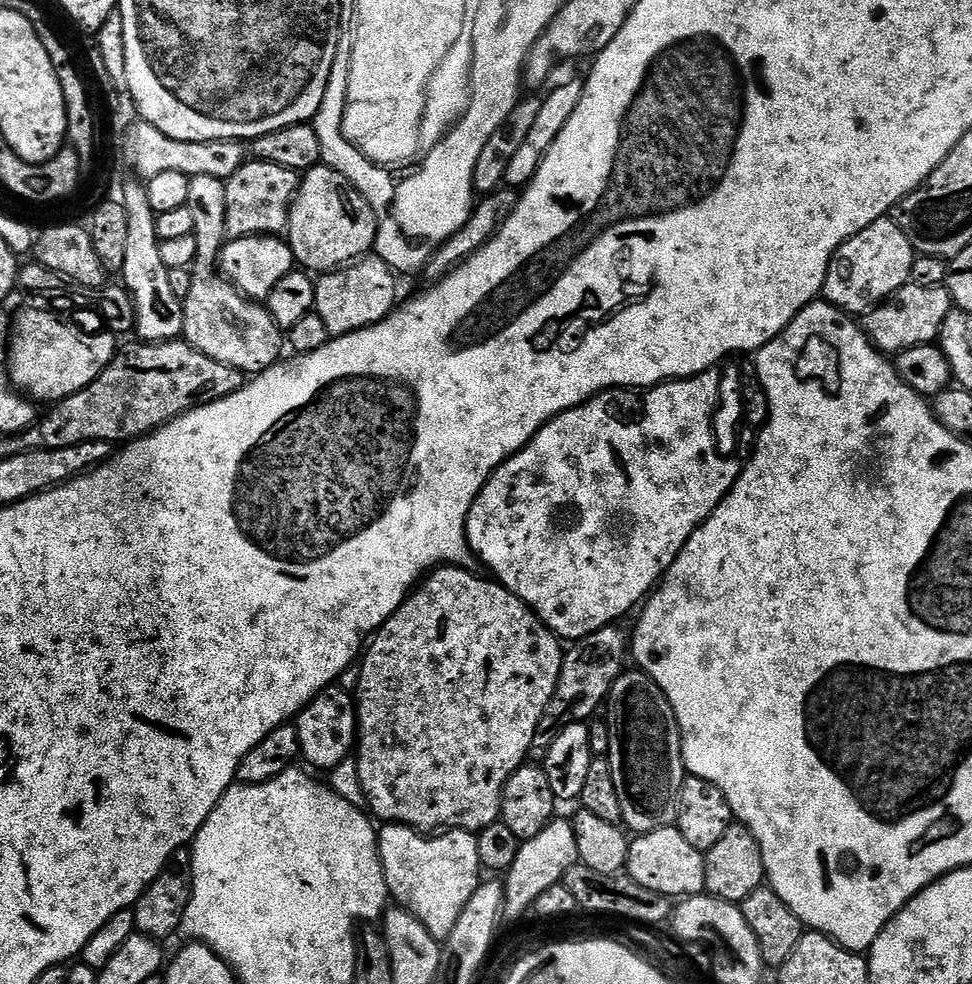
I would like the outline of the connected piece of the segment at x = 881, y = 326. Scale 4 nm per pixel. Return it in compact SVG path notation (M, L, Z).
M914 283L904 284L882 304L868 309L862 316L862 327L868 341L882 353L905 352L914 346L936 344L940 338L942 322L954 311L952 296L947 287L931 288Z

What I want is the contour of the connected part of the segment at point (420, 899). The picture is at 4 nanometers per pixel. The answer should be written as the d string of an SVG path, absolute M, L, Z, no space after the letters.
M385 823L379 829L378 843L389 897L420 919L434 939L448 940L462 910L466 910L466 902L482 883L476 836L459 830L428 835L405 824Z

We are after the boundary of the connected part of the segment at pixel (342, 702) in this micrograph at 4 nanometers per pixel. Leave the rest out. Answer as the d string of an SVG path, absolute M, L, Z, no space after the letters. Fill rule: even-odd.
M329 686L319 692L294 720L303 763L331 770L353 755L358 744L356 702L351 691L341 686Z

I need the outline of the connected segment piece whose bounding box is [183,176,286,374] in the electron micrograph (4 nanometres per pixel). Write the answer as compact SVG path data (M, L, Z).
M193 176L190 179L190 198L186 205L194 214L194 230L191 236L197 240L197 256L190 271L192 285L190 294L184 302L184 334L183 339L192 344L202 354L214 358L214 362L222 362L231 368L237 368L245 374L264 372L281 359L280 351L286 348L286 336L274 322L263 303L249 300L244 293L225 280L218 271L220 250L226 243L226 183L218 178L209 176Z

